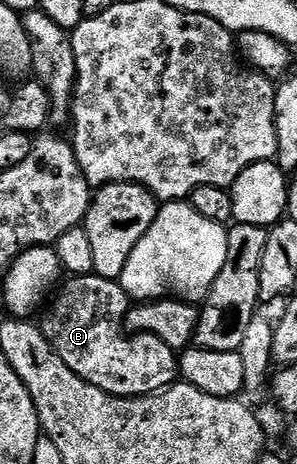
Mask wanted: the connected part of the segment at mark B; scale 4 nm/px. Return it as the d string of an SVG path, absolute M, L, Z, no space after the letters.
M92 274L69 277L64 283L44 308L39 326L71 373L103 389L103 393L124 399L155 395L178 382L179 359L170 347L154 335L126 331L127 296L118 280Z

